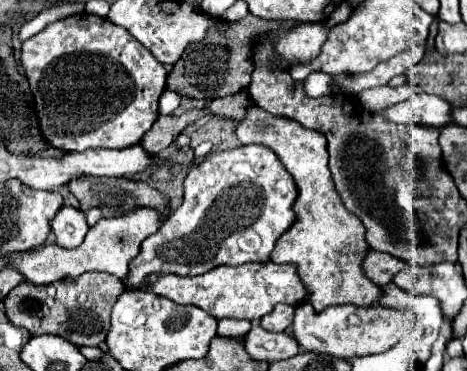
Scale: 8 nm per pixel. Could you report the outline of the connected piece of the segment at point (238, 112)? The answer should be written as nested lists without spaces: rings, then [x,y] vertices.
[[[236,93],[230,97],[222,97],[222,99],[214,99],[206,111],[212,111],[214,115],[220,115],[224,119],[232,119],[232,121],[240,121],[244,117],[244,107],[248,107],[252,103],[248,93]]]

